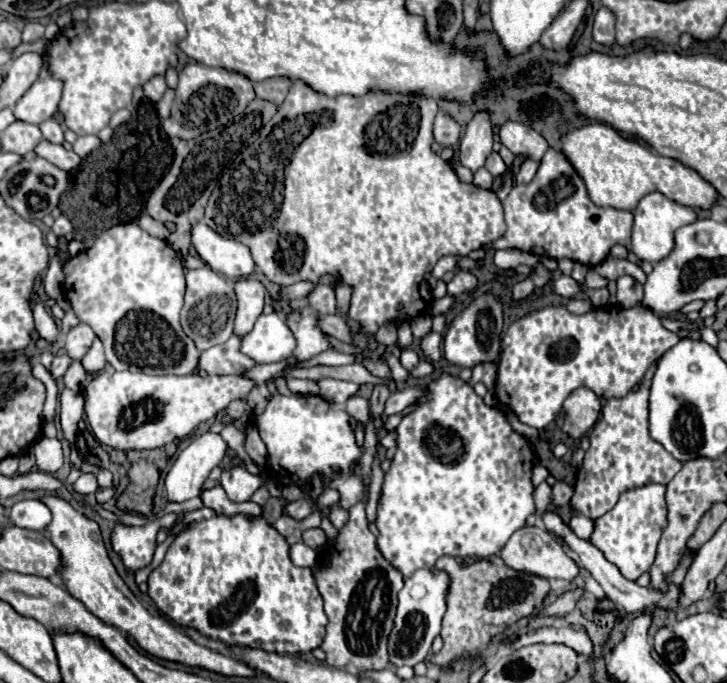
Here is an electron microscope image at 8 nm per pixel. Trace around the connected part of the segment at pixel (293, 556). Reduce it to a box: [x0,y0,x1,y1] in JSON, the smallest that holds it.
[290,543,316,567]

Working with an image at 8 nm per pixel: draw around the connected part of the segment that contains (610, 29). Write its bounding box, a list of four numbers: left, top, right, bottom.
[592,7,614,45]

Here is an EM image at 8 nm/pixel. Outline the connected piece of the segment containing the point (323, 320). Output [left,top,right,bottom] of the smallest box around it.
[318,313,350,343]

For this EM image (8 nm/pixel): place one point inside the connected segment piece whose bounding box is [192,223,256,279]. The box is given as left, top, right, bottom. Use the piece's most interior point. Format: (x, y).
(232, 258)

